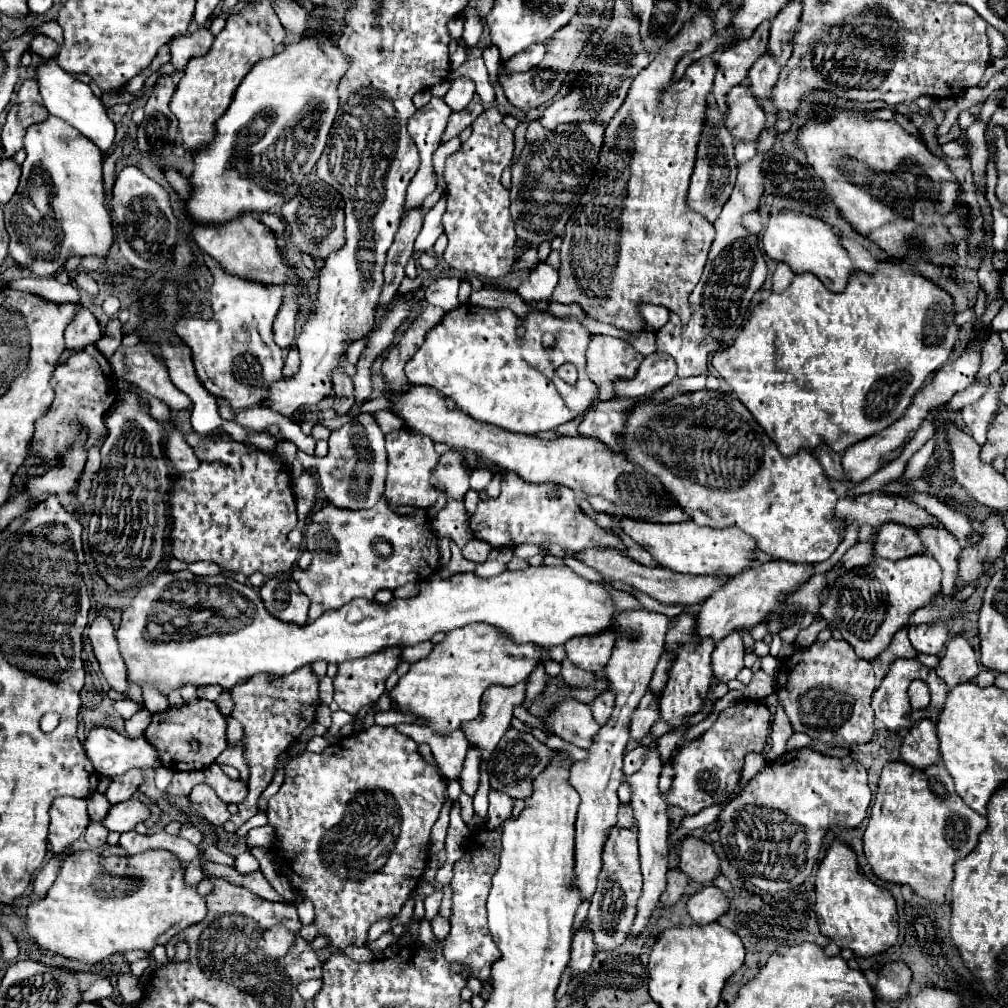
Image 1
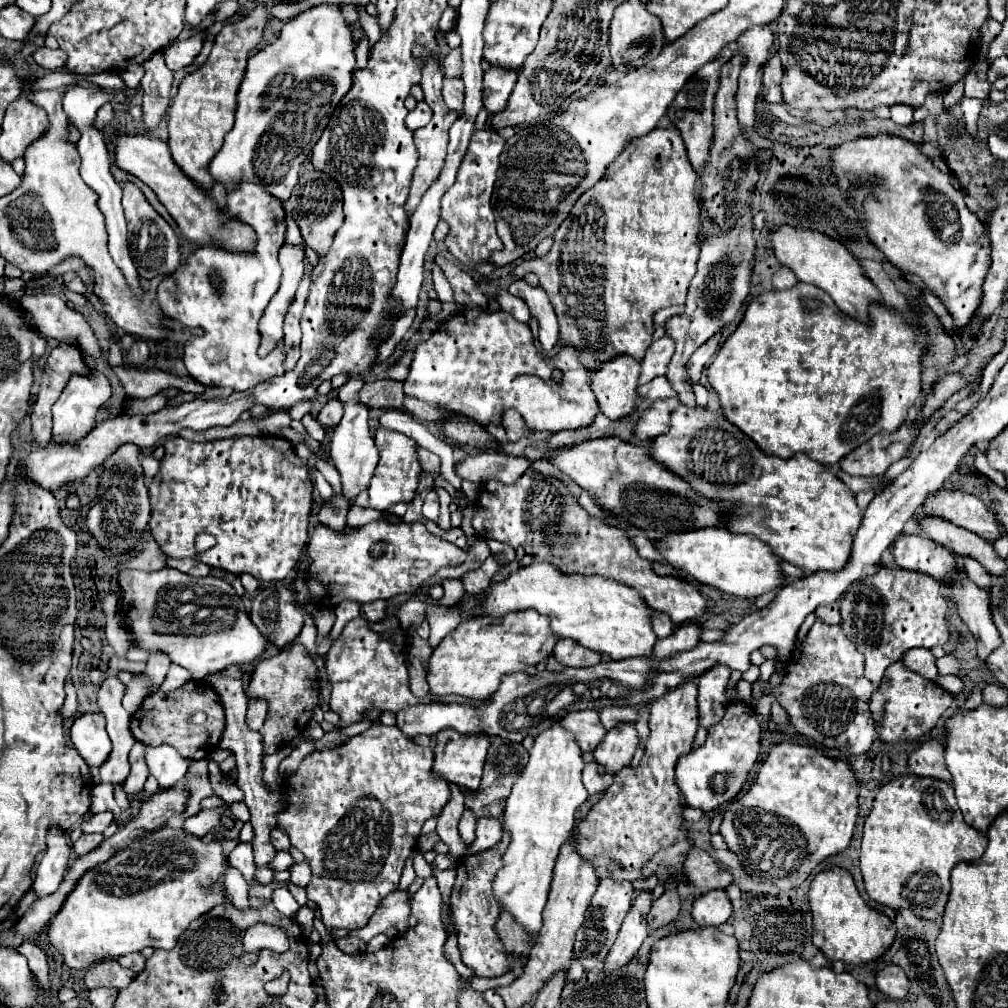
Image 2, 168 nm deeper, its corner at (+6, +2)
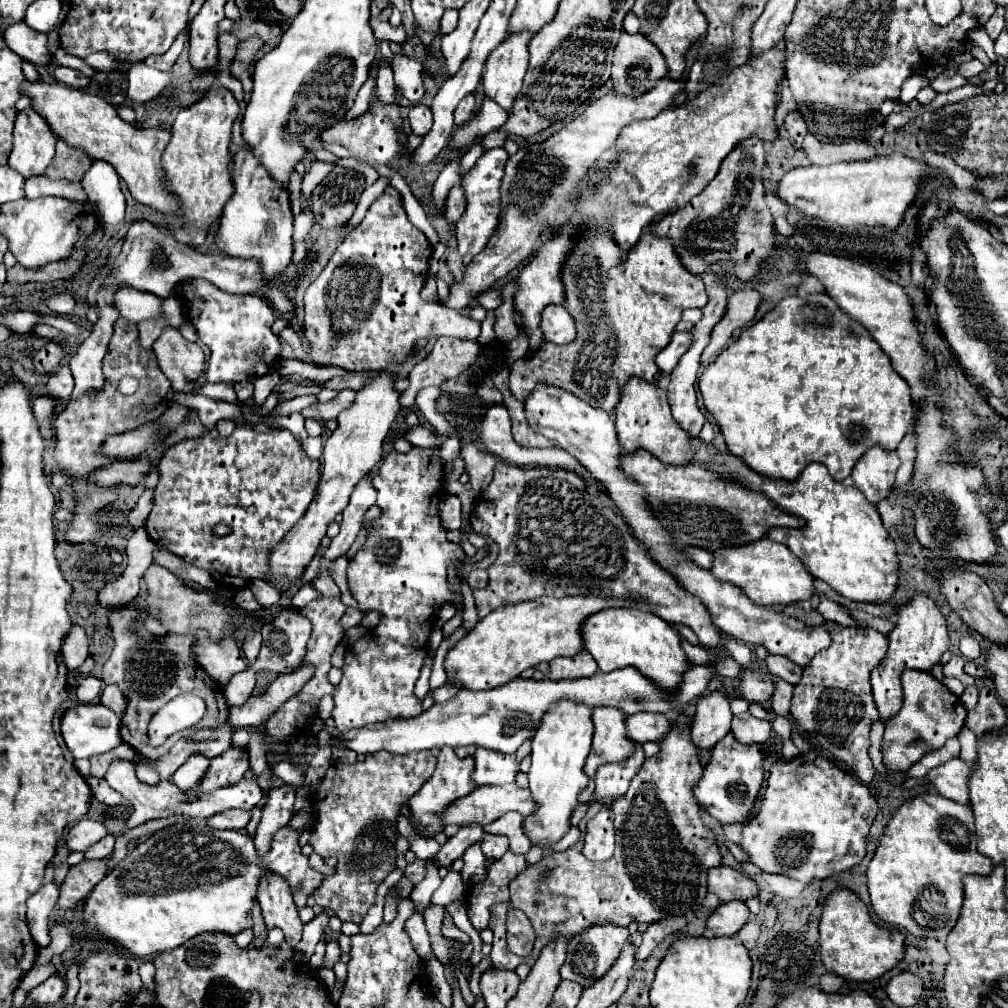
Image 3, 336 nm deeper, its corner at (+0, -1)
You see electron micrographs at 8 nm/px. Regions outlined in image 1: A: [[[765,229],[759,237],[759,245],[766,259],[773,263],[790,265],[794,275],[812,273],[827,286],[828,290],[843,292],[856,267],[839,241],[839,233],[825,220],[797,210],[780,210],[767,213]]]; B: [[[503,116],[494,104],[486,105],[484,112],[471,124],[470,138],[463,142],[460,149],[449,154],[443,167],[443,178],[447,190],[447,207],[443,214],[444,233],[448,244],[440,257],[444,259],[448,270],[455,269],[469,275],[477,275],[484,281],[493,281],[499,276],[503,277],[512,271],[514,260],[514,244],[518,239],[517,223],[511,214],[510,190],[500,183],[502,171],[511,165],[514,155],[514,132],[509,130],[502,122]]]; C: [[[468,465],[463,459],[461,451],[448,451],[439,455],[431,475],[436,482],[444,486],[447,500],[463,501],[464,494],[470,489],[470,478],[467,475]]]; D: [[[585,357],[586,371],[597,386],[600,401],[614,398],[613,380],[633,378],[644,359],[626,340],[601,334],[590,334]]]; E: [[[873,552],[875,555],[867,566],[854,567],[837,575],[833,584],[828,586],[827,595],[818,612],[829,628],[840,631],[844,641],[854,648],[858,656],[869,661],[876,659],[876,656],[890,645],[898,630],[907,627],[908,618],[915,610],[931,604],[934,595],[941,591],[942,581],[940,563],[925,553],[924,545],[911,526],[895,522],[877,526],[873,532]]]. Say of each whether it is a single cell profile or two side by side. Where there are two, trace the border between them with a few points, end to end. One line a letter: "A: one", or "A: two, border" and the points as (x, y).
A: one
B: one
C: one
D: one
E: two, border (924, 553), (914, 553), (896, 560), (875, 555)

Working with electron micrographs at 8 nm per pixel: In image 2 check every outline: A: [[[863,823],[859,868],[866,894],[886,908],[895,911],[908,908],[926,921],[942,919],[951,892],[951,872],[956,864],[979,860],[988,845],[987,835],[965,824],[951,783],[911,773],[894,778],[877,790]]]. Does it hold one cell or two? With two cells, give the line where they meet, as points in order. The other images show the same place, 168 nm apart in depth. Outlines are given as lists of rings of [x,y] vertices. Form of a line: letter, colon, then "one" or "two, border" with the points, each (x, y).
A: one

